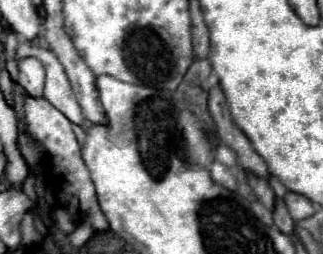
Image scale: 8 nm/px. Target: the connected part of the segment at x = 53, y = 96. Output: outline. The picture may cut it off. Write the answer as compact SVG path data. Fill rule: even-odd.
M20 41L16 57L38 57L46 69L46 85L44 85L44 99L48 99L58 111L62 111L72 123L84 127L86 119L82 109L74 97L70 81L60 65L58 57L50 49L42 49L32 45L30 41Z

